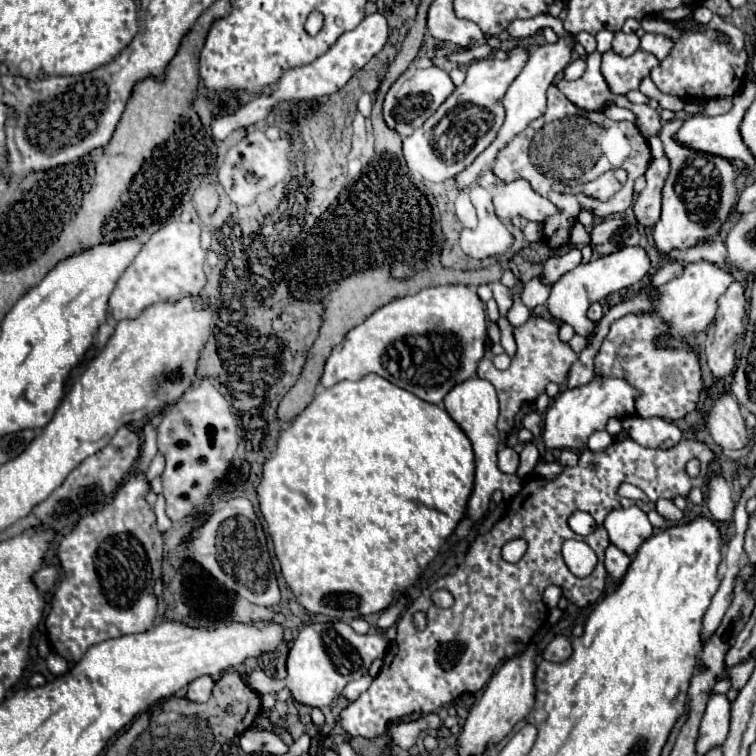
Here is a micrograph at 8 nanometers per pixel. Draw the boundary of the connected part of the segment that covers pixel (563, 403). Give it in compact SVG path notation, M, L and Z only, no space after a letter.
M594 378L590 384L572 388L562 392L550 410L546 410L544 416L544 428L542 428L542 440L546 448L550 450L584 450L588 436L596 430L604 430L608 418L622 418L634 414L634 398L638 396L638 390L632 388L626 380L618 378Z

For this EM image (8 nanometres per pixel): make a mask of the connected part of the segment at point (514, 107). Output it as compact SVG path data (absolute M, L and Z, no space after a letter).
M568 34L566 38L560 38L556 44L540 46L540 48L536 48L536 50L530 54L530 58L528 58L526 66L522 68L520 76L512 82L512 86L510 86L508 92L504 94L502 104L504 104L504 110L506 110L506 118L504 118L502 128L498 130L496 140L494 140L468 168L464 168L464 170L454 178L454 186L456 186L456 188L468 188L468 186L476 184L478 178L480 178L480 174L482 174L482 170L484 170L486 166L490 166L490 164L496 160L496 154L498 154L516 134L520 134L532 120L540 118L540 116L546 112L546 90L548 90L548 86L554 82L556 74L562 72L562 70L570 64L570 60L572 60L572 42L574 42L574 36Z

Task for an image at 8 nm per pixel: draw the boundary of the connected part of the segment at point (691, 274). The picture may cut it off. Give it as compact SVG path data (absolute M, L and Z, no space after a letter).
M698 260L686 266L684 274L680 278L670 280L668 284L660 286L660 300L654 304L652 314L658 314L660 318L664 318L670 326L668 334L662 336L660 340L664 344L670 346L682 346L684 342L688 342L690 336L694 336L694 332L706 328L716 314L718 308L718 298L726 292L726 288L730 286L730 282L734 280L732 272L728 268L720 268L708 260Z

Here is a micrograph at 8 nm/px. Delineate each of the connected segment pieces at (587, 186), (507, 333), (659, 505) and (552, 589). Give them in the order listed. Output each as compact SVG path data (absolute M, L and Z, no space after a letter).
M608 170L606 174L602 174L600 178L592 180L592 182L577 185L574 188L563 186L563 183L557 183L557 192L559 193L584 193L586 196L592 196L596 200L610 200L612 194L616 194L626 182L626 172L624 170Z
M500 318L500 320L498 320L498 326L500 326L500 332L502 332L500 344L502 344L504 352L506 352L508 356L514 356L514 352L516 352L516 342L514 342L514 336L512 336L512 326L510 326L510 322L508 322L506 318Z
M658 500L656 502L656 512L662 516L662 518L666 518L666 520L672 520L672 522L678 522L678 520L682 520L682 510L678 510L670 500Z
M552 584L552 586L548 586L546 592L544 592L544 602L548 604L548 608L556 608L560 596L562 596L562 588L556 586L556 584Z

